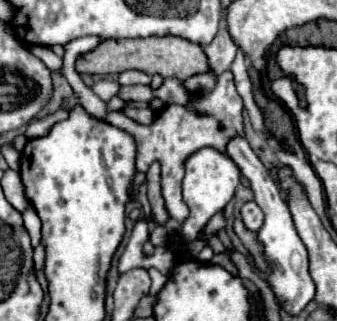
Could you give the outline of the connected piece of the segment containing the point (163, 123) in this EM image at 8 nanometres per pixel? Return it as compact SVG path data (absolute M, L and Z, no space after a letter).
M228 69L224 75L216 79L216 85L210 93L190 93L190 101L186 105L166 105L162 111L156 113L154 123L140 125L122 111L108 113L106 123L130 133L136 141L136 169L148 171L148 167L158 161L162 165L162 195L166 201L168 215L176 221L184 221L188 217L188 207L182 201L180 185L184 177L184 163L186 159L202 147L214 147L220 153L226 153L226 145L230 139L242 135L244 137L244 119L242 119L244 103L236 91L234 75Z

